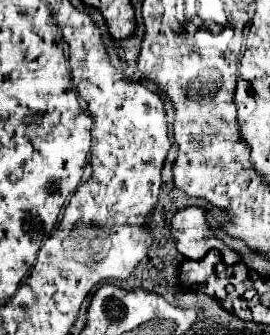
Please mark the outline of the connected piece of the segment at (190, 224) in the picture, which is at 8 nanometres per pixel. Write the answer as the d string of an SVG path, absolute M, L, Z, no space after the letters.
M185 207L179 209L173 215L171 221L171 237L175 241L177 251L185 259L203 259L203 255L209 249L221 251L223 263L233 265L239 261L239 255L235 255L231 249L227 249L211 231L211 227L205 221L205 211L201 207Z

